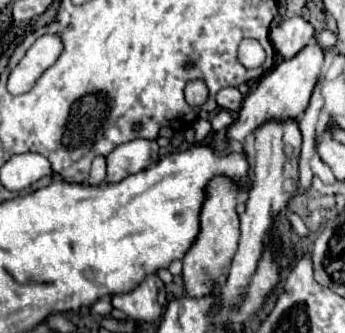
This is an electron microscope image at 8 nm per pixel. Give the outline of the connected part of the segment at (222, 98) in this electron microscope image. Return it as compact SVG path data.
M223 88L217 94L217 106L229 112L237 112L241 108L241 102L243 102L243 96L237 88Z

